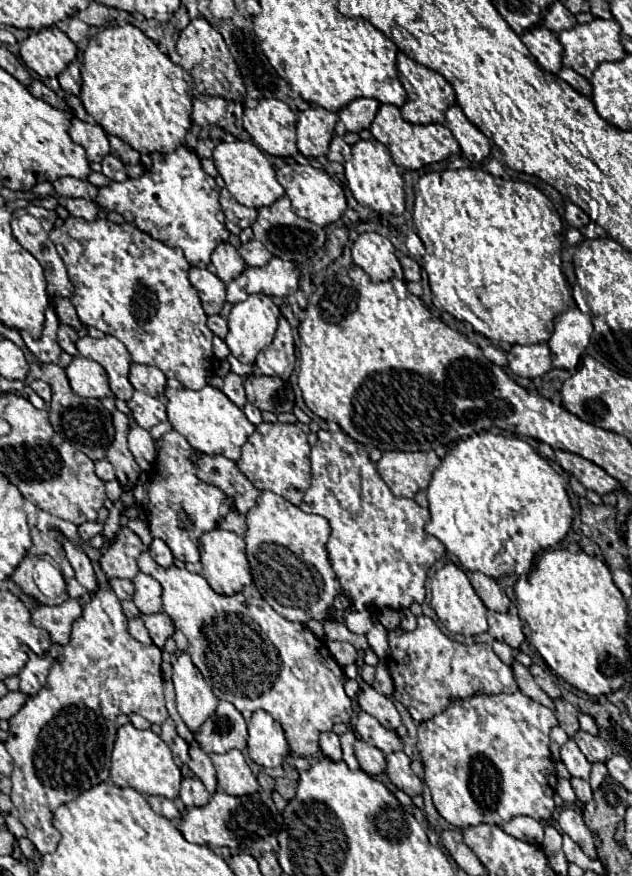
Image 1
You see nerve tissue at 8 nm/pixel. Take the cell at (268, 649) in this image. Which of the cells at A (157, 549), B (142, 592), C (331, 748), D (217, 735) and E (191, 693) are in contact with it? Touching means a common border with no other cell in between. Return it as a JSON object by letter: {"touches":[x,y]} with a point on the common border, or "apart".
{"A":{"touches":[157,562]},"B":{"touches":[159,584]},"C":{"touches":[318,740]},"D":{"touches":[235,708]},"E":{"touches":[202,675]}}

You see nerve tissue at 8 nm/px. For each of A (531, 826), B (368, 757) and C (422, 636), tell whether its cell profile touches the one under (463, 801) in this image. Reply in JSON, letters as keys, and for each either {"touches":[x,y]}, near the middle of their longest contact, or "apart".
{"A":{"touches":[523,815]},"B":"apart","C":{"touches":[467,697]}}

